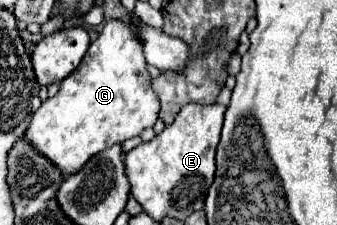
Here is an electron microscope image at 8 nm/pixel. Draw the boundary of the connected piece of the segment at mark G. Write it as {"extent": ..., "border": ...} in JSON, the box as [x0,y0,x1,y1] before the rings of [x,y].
{"extent":[23,20,157,176],"border":[[[109,20],[79,68],[61,82],[57,96],[39,106],[23,134],[25,142],[57,166],[63,176],[79,172],[95,154],[139,136],[157,122],[157,96],[149,88],[151,76],[145,70],[141,42],[131,32],[129,24]]]}

